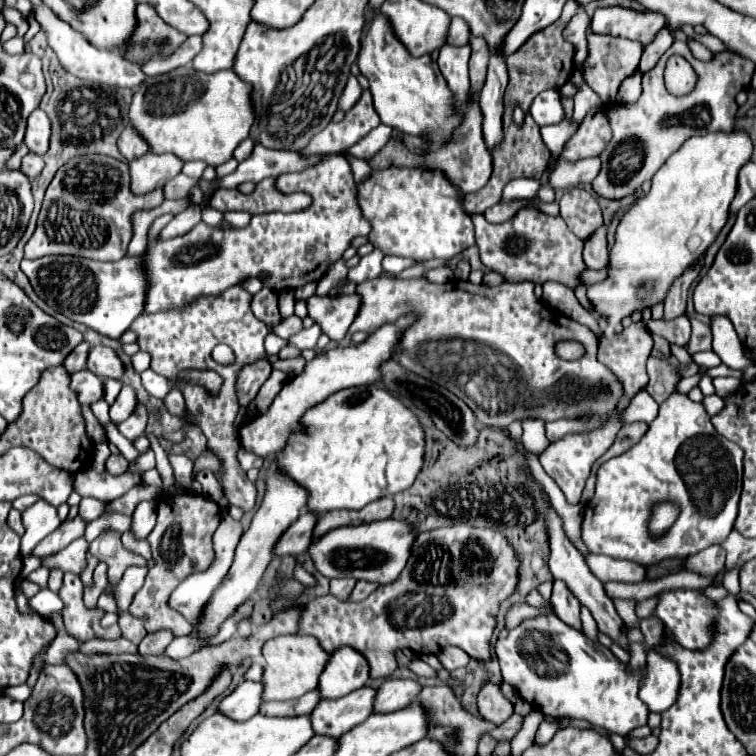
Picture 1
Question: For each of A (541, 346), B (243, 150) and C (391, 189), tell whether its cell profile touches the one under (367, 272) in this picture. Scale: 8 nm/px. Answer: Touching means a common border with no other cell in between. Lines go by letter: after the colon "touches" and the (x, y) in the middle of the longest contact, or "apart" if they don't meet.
A: touches (366, 280)
B: apart
C: touches (381, 250)

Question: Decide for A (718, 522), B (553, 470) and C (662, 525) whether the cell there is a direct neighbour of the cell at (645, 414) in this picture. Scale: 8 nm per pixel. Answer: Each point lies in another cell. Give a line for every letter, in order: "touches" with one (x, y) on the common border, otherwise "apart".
A: touches (656, 414)
B: touches (617, 419)
C: apart

